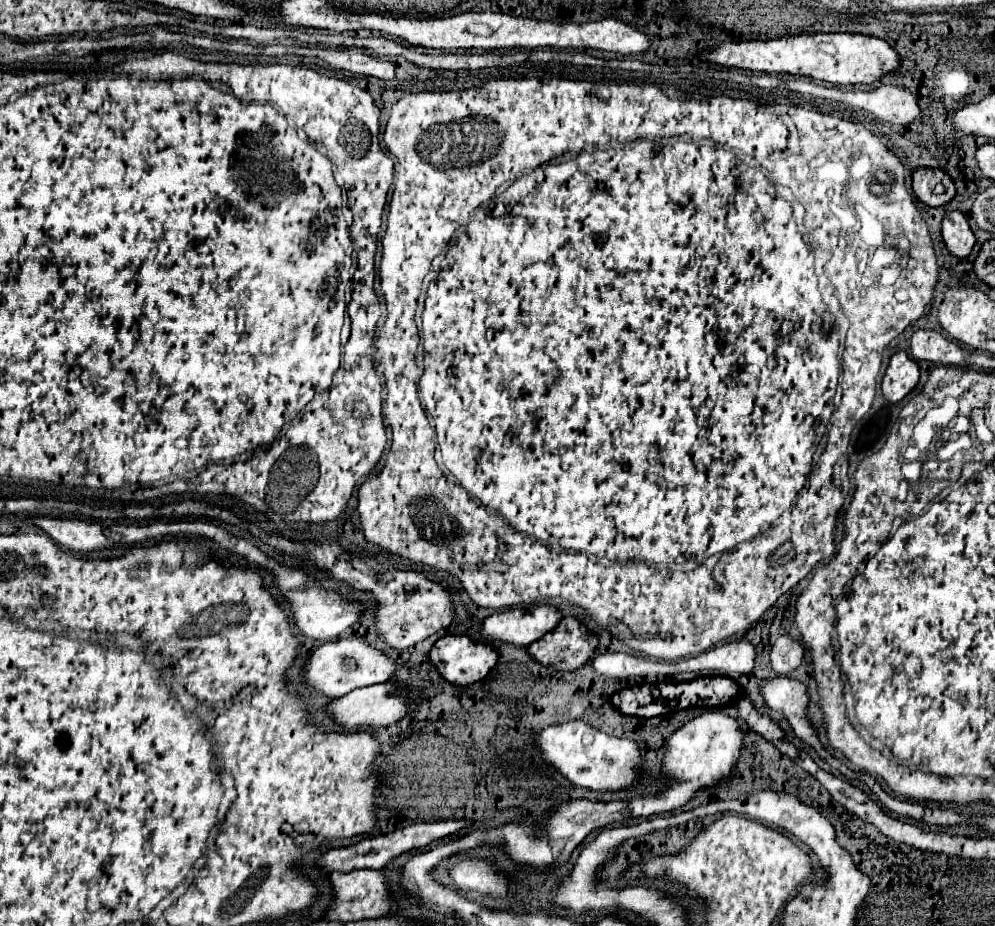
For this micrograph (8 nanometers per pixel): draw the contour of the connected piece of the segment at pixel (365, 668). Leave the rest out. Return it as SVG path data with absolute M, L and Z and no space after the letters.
M356 636L340 638L340 640L320 646L308 658L308 664L306 664L306 676L308 676L310 688L320 690L332 698L340 698L352 692L354 688L370 686L376 682L386 682L394 676L394 672L396 672L396 662L390 656L386 656L382 650L368 644L364 638L356 638Z

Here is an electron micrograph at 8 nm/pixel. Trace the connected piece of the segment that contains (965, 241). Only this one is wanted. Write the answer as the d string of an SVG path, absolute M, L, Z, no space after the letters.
M948 212L942 220L942 236L946 248L956 258L966 258L974 246L974 234L968 226L968 220L962 212Z

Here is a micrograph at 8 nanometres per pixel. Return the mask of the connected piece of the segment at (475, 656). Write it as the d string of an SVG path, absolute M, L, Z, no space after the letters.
M444 636L430 652L430 662L452 684L472 684L482 680L498 662L498 650L490 644L474 642L468 636Z

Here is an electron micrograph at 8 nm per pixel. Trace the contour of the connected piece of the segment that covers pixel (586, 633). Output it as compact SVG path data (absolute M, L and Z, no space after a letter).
M566 616L556 630L548 632L540 642L536 640L528 652L544 666L554 666L558 670L578 670L580 666L594 660L596 648L598 636L574 616Z

